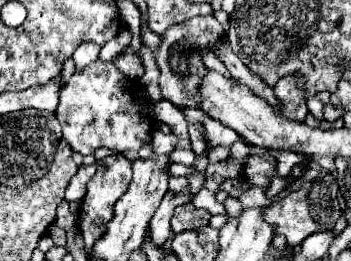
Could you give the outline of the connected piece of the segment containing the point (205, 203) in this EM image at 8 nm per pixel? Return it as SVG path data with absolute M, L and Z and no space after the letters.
M202 188L202 190L190 200L190 204L192 204L194 208L204 208L204 210L208 210L210 214L224 214L224 204L216 202L214 192L210 192L208 188Z

